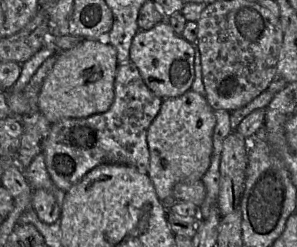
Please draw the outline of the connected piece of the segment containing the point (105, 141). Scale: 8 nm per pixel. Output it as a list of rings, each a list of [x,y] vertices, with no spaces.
[[[119,65],[115,76],[114,102],[104,113],[85,118],[63,119],[52,124],[42,154],[53,183],[67,192],[86,173],[100,164],[120,164],[148,174],[147,130],[157,116],[163,99],[145,84],[136,65]]]

